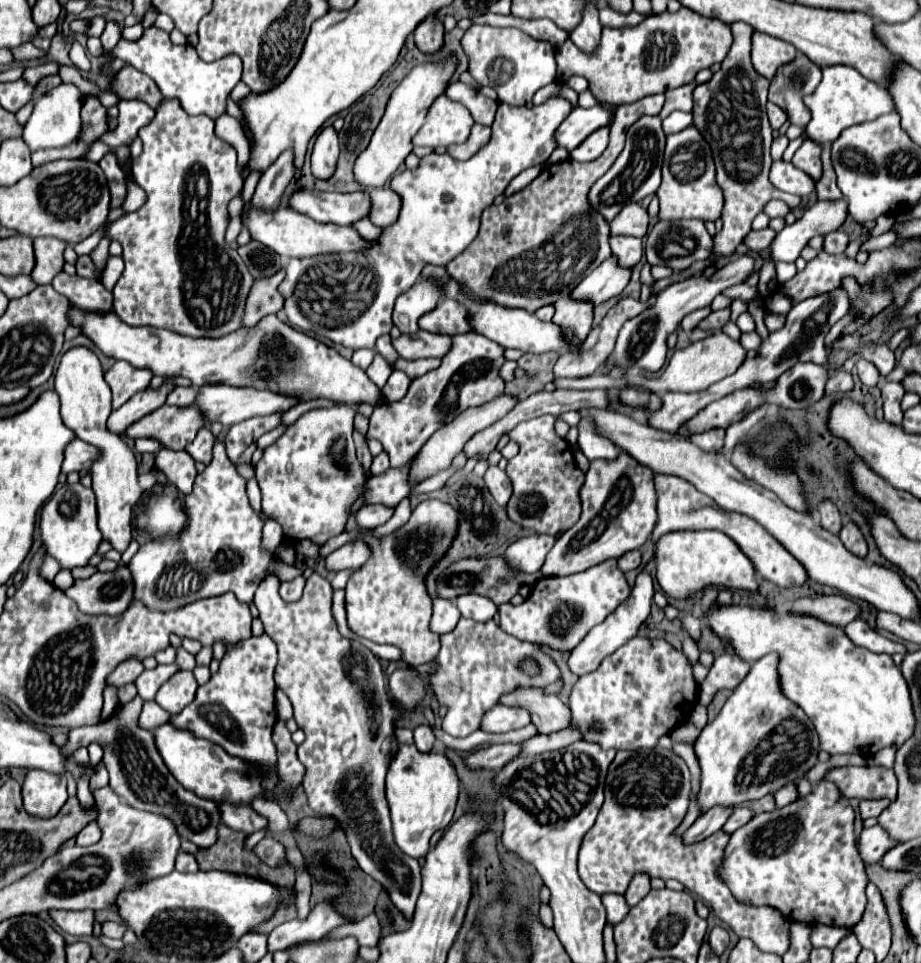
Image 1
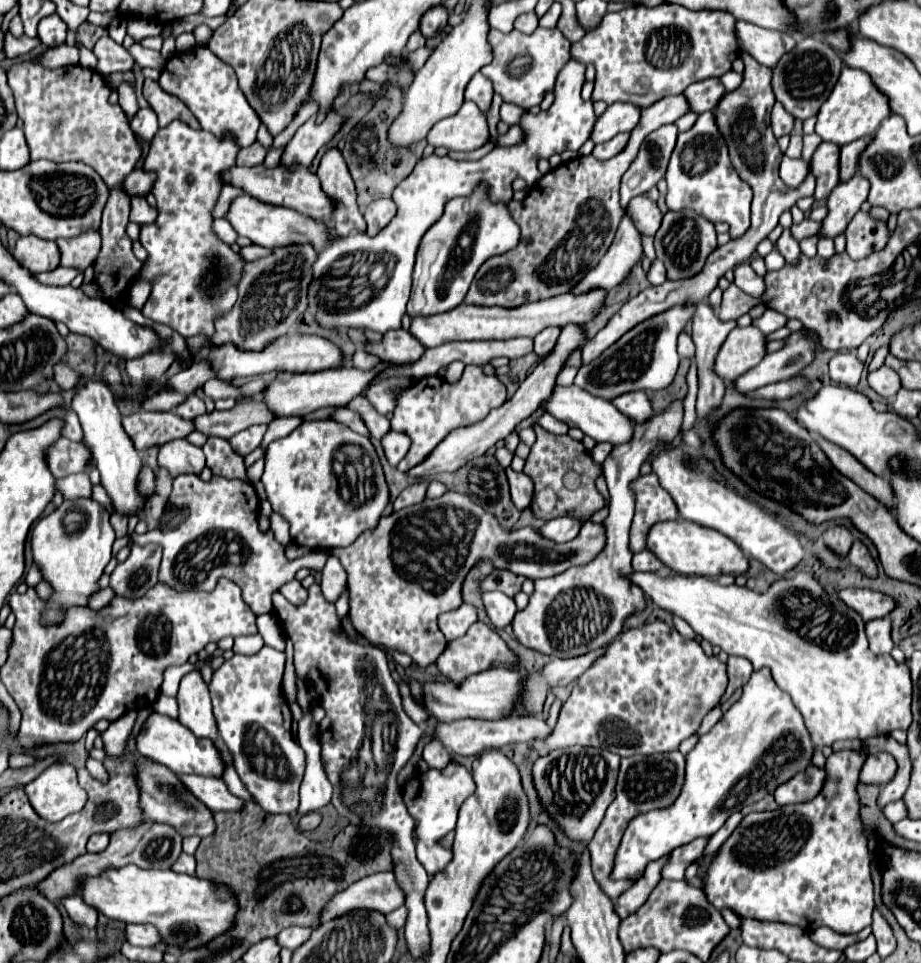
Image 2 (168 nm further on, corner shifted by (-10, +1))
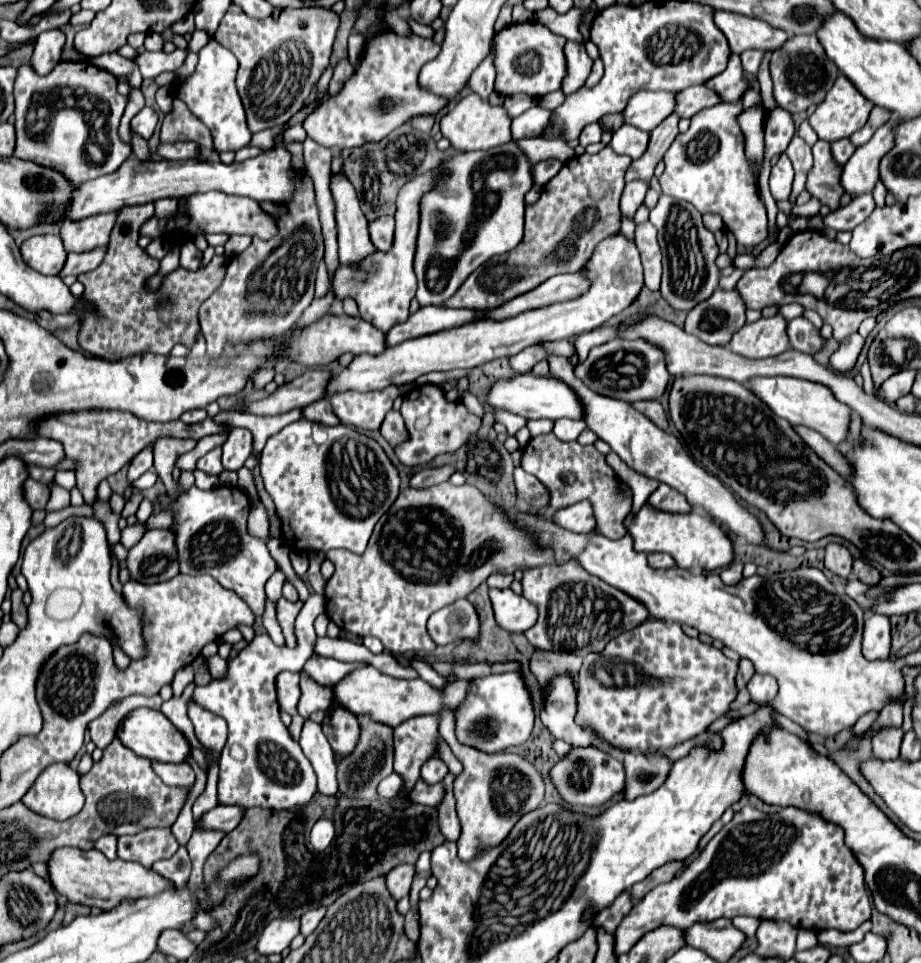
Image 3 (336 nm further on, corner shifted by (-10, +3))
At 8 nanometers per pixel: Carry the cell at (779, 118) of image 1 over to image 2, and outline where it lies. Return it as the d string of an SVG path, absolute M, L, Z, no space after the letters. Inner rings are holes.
M775 102L773 112L771 112L771 130L773 130L775 138L791 134L791 130L793 130L793 116L779 102Z

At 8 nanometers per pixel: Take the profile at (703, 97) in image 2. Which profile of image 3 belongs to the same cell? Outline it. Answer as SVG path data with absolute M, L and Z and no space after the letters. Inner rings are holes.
M731 54L729 66L725 68L725 72L707 80L705 86L715 90L721 96L723 102L737 102L741 98L741 94L745 92L745 88L747 88L747 82L743 80L743 70L741 70L739 56Z

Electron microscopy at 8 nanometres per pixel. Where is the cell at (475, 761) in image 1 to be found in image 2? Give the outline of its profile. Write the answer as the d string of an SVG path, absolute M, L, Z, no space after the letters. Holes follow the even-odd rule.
M645 622L633 630L625 630L577 680L569 700L563 704L553 734L543 742L531 742L533 750L547 754L565 746L593 746L609 750L617 756L673 752L683 738L697 732L703 716L721 702L727 688L727 664L717 656L707 656L699 642L685 640L673 626L665 622Z

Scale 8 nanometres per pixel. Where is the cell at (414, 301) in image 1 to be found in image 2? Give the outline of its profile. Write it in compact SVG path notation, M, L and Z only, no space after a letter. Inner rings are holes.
M479 182L469 196L449 200L445 204L443 216L425 232L419 244L413 272L413 288L407 304L407 314L411 318L415 318L417 314L441 314L445 310L453 310L453 306L459 306L479 266L487 258L505 254L519 244L521 232L517 222L511 218L507 204L491 202L487 190L487 182ZM469 230L473 230L473 244L465 250L459 246L459 236Z

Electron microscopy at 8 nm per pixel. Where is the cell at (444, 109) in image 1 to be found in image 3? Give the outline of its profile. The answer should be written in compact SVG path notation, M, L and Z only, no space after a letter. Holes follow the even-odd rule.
M467 94L461 98L439 122L443 138L451 142L453 148L459 152L471 152L471 150L489 150L495 146L501 146L511 140L511 118L503 110L503 106L489 106L487 100L481 100L475 94Z

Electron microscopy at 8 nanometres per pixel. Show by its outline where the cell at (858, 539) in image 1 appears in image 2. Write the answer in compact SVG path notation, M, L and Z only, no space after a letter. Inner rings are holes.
M859 540L853 542L853 548L849 552L849 562L857 570L861 570L867 578L877 578L877 566L875 566L875 562L873 562L873 558L863 542L859 542Z

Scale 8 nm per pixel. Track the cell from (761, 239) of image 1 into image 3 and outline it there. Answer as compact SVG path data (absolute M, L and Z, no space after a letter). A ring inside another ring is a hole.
M871 194L857 196L847 206L823 216L823 226L833 228L837 232L839 230L853 230L857 224L861 224L873 212L873 208L875 208L875 202L873 202Z

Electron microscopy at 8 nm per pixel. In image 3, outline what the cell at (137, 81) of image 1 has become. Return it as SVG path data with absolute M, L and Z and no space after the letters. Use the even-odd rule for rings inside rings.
M179 98L173 100L173 110L165 114L161 124L161 142L173 140L195 140L203 148L213 148L209 128L201 120L197 120Z

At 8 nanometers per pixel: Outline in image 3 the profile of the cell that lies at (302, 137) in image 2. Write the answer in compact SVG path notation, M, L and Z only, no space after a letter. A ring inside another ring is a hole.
M395 32L375 36L365 44L361 66L343 86L343 90L305 118L303 128L307 136L319 146L339 152L343 148L381 140L411 116L439 112L445 106L445 98L433 96L431 92L421 90L417 84L421 66L433 60L437 54L439 44L421 36L403 38Z

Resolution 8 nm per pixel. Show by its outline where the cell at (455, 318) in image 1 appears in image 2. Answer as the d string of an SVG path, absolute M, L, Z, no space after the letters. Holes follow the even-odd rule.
M593 290L593 294L581 294L581 298L573 298L573 294L561 294L547 300L537 300L523 304L519 308L499 308L499 306L469 306L459 304L457 308L445 312L445 314L433 314L433 316L415 316L409 326L409 334L419 340L425 348L435 348L445 342L453 340L507 340L517 336L535 336L547 326L559 326L565 324L585 324L589 322L589 310L597 310L601 306L601 298L605 298L607 292Z

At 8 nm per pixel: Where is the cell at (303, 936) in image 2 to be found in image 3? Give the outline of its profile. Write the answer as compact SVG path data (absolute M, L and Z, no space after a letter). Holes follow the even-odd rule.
M317 908L317 910L305 912L305 914L301 916L301 934L303 934L303 936L309 936L309 934L317 928L317 924L321 922L323 916L325 916L325 908Z

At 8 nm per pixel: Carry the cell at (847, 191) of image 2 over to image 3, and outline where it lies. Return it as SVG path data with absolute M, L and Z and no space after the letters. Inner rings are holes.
M891 120L881 126L875 136L855 150L849 162L841 172L841 188L851 196L861 196L865 192L873 192L879 180L879 160L885 152L893 148L893 126L901 120Z

